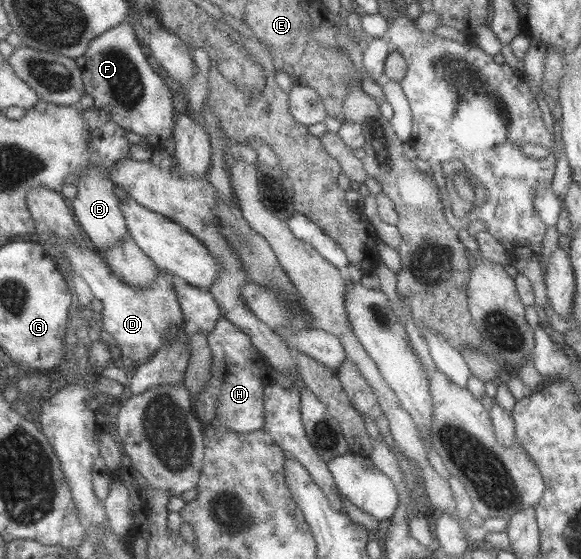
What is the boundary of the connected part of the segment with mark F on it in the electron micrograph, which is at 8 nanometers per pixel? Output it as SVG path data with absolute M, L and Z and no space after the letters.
M126 22L94 39L85 56L82 56L80 61L87 94L94 98L94 106L109 110L120 126L146 138L152 145L162 146L162 142L172 136L176 126L174 94L164 78L150 66L134 26Z

